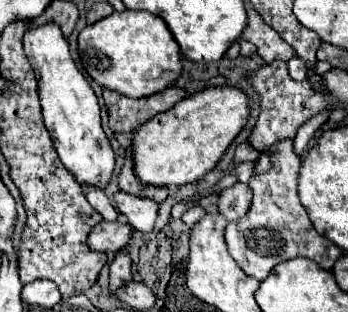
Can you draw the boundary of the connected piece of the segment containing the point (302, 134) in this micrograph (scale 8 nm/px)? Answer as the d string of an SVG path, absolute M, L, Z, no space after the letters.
M325 110L312 117L299 128L294 139L294 151L297 155L301 155L301 151L303 151L304 147L306 147L315 132L327 122L330 114L331 110Z

